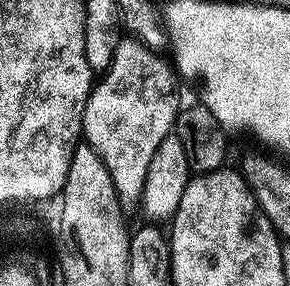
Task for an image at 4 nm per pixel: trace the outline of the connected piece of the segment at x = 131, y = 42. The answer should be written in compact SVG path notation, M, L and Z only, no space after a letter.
M124 37L118 42L116 57L112 57L112 65L101 76L102 79L93 84L86 108L82 114L82 134L85 142L104 161L108 173L112 177L112 185L118 194L118 200L123 212L137 208L142 199L144 177L148 175L148 165L152 163L152 153L160 149L160 141L174 130L174 120L178 117L180 102L178 103L179 76L176 74L171 60L157 55L150 43L138 37Z

